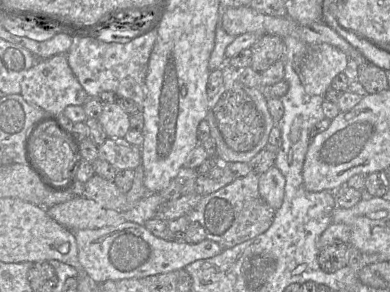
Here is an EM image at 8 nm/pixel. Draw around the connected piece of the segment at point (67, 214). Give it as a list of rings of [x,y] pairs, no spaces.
[[[74,197],[69,201],[53,205],[46,211],[53,220],[72,232],[99,229],[125,222],[121,213],[103,208],[86,197]]]

